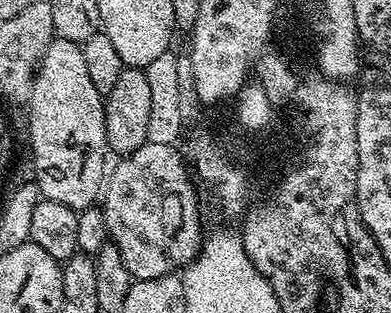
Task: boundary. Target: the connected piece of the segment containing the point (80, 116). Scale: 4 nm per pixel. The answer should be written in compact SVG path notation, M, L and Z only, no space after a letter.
M52 40L41 58L39 69L35 71L29 107L26 109L27 132L31 135L31 160L35 163L33 180L39 186L42 199L61 202L76 210L90 208L100 199L101 189L105 184L103 163L109 157L105 138L104 99L104 93L99 92L89 79L82 47L68 40Z

